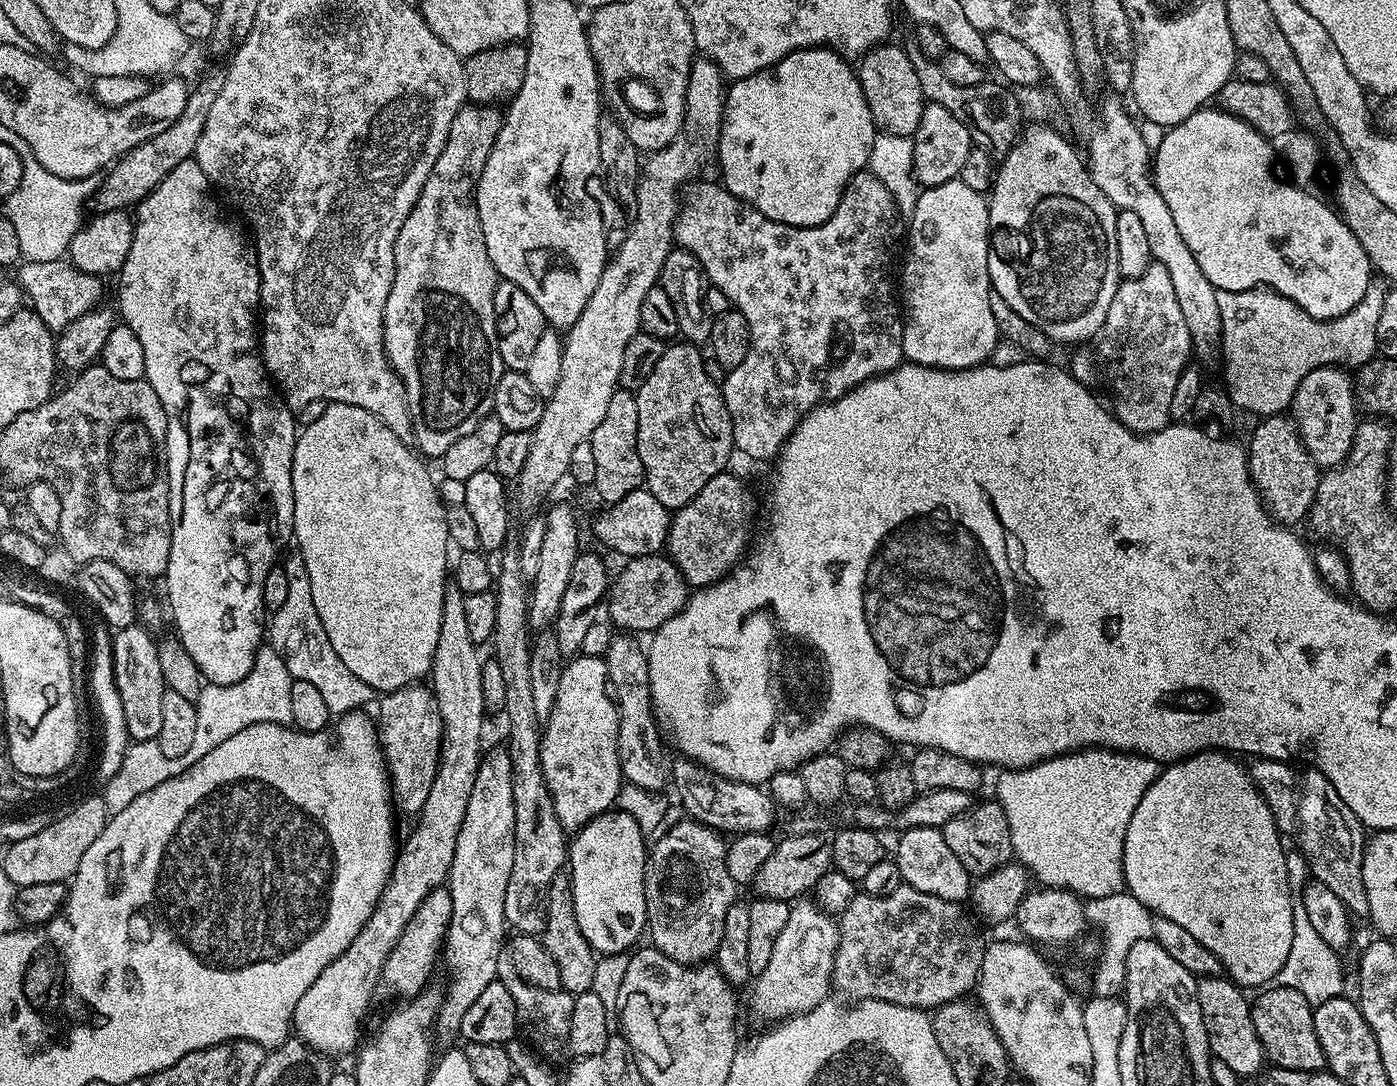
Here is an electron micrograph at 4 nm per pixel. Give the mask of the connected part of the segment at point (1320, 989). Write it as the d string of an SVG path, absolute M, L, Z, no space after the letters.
M1290 852L1287 856L1286 868L1288 889L1296 896L1293 897L1291 904L1294 935L1293 941L1290 942L1289 957L1286 958L1282 970L1279 971L1277 981L1281 987L1298 991L1298 994L1302 994L1302 998L1306 998L1306 1002L1312 1007L1316 1007L1322 1005L1329 998L1343 995L1345 991L1344 976L1339 955L1332 948L1327 947L1326 942L1315 933L1314 926L1311 925L1310 918L1307 917L1306 908L1298 897L1311 879L1307 861L1301 853Z

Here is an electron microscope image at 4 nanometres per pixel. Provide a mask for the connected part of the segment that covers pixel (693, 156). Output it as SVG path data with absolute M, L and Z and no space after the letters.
M696 58L692 61L692 73L688 75L688 89L686 90L686 98L684 99L684 126L679 136L669 142L665 148L659 148L658 151L651 153L643 161L640 170L640 179L636 182L636 202L634 205L634 213L636 217L632 220L632 229L627 233L623 233L619 248L611 253L608 265L602 270L602 278L598 278L598 287L594 289L594 294L590 294L590 302L586 302L586 310L582 310L582 314L578 318L578 322L574 322L574 326L567 329L566 335L563 337L563 352L561 354L561 377L558 380L557 389L554 390L552 397L546 400L544 409L542 410L542 418L538 422L538 426L532 429L532 442L530 444L530 454L526 457L526 466L522 466L520 475L515 481L514 487L520 491L520 500L528 508L536 508L548 496L548 491L559 482L560 479L565 479L568 476L568 467L570 466L570 458L574 454L574 449L580 445L583 440L591 441L594 430L598 426L598 422L602 422L602 417L606 414L606 405L610 402L610 398L616 393L620 383L620 375L622 374L622 362L626 358L626 346L630 346L630 342L635 338L637 332L641 331L640 315L642 314L642 301L646 299L646 294L650 294L652 288L657 287L660 279L660 271L662 270L662 262L666 262L669 252L674 247L674 229L676 226L676 218L680 214L680 206L682 203L682 189L693 179L692 176L704 163L708 160L708 155L717 151L720 142L720 124L724 121L724 98L726 95L726 77L720 71L714 61L707 58Z

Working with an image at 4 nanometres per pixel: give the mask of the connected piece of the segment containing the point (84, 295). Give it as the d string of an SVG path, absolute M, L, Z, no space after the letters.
M67 259L52 262L24 262L19 268L18 283L25 297L30 301L31 311L40 315L42 322L53 334L63 332L66 326L70 326L70 322L82 318L82 314L91 312L101 303L100 295L104 292L103 286L100 285L103 284L101 277L91 276L78 270Z

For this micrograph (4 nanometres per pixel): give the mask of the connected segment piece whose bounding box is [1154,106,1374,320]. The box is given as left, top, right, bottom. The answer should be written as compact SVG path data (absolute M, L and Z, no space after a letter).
M1219 106L1199 108L1194 114L1190 114L1190 118L1178 122L1161 136L1164 137L1161 138L1160 145L1157 148L1155 145L1154 148L1154 183L1156 189L1158 194L1162 194L1166 206L1170 206L1170 218L1174 218L1174 226L1178 226L1178 234L1182 234L1186 246L1190 246L1198 266L1202 266L1202 274L1206 274L1206 278L1210 278L1210 282L1217 290L1241 292L1242 290L1267 286L1273 292L1290 298L1290 302L1294 302L1302 310L1306 310L1306 314L1310 314L1315 320L1333 320L1350 310L1354 310L1354 306L1358 306L1358 302L1362 302L1366 290L1374 282L1374 269L1366 250L1362 250L1362 242L1358 242L1358 238L1354 238L1354 230L1350 230L1350 226L1346 226L1346 222L1340 216L1339 211L1331 203L1328 203L1329 205L1323 204L1318 197L1303 192L1300 189L1303 187L1299 183L1293 182L1291 179L1288 179L1289 181L1283 180L1282 177L1276 176L1275 170L1272 169L1273 141L1269 137L1253 130L1249 124L1242 122L1242 118L1225 112Z

